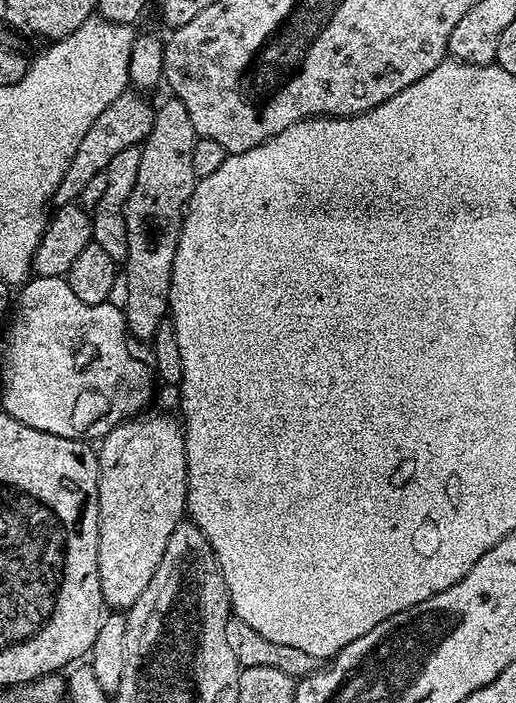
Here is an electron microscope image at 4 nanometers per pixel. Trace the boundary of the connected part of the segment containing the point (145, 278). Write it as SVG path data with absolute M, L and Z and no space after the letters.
M168 98L164 105L155 109L156 117L150 126L150 134L139 145L142 162L138 165L138 178L134 181L134 190L126 202L126 258L122 265L122 278L126 282L124 295L124 326L133 341L150 342L156 336L158 326L166 323L169 315L170 278L174 270L174 254L178 250L178 238L184 221L184 210L196 185L198 177L194 174L192 159L194 146L198 139L194 122L190 122L190 113L182 102Z

